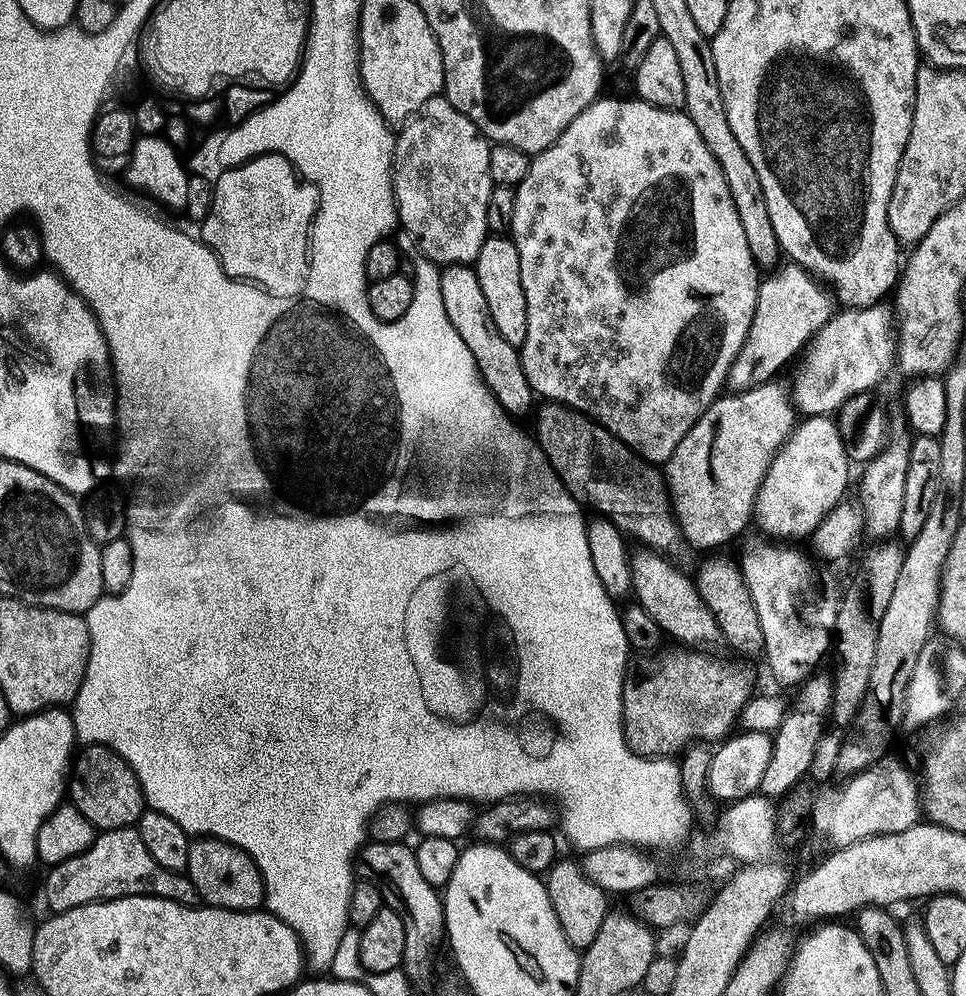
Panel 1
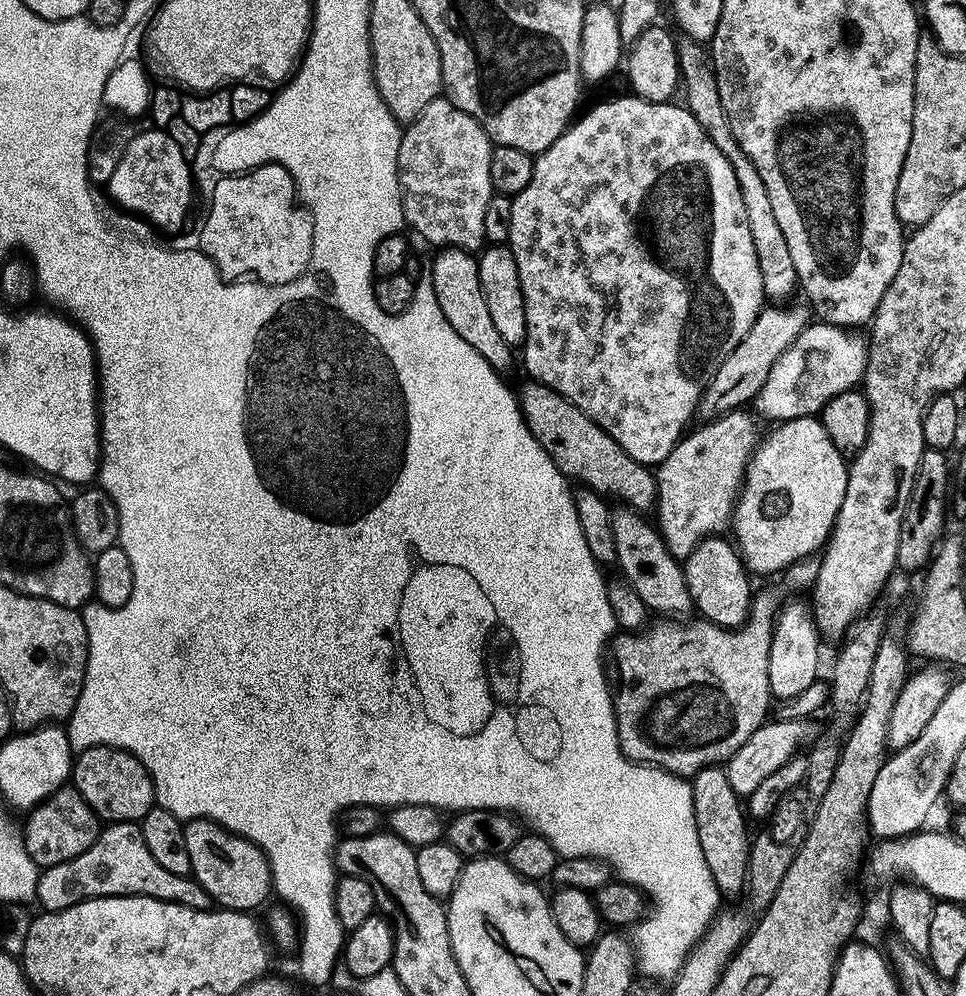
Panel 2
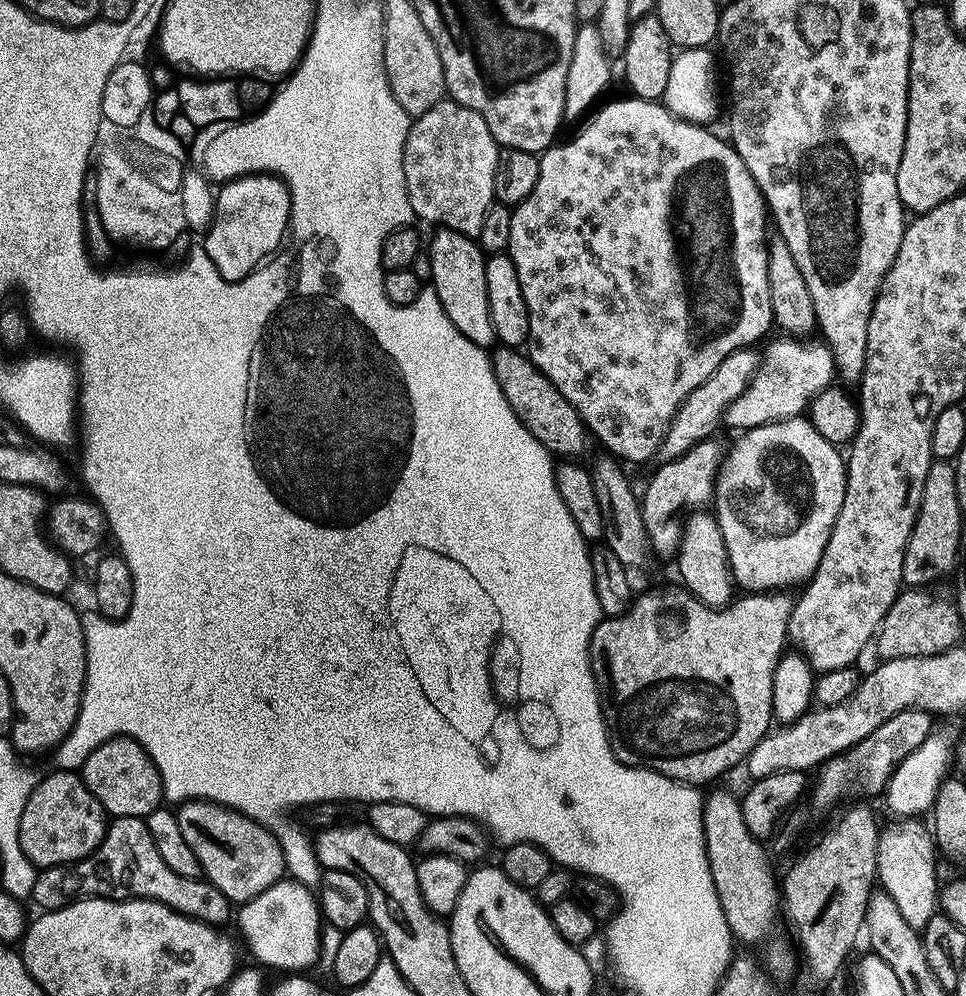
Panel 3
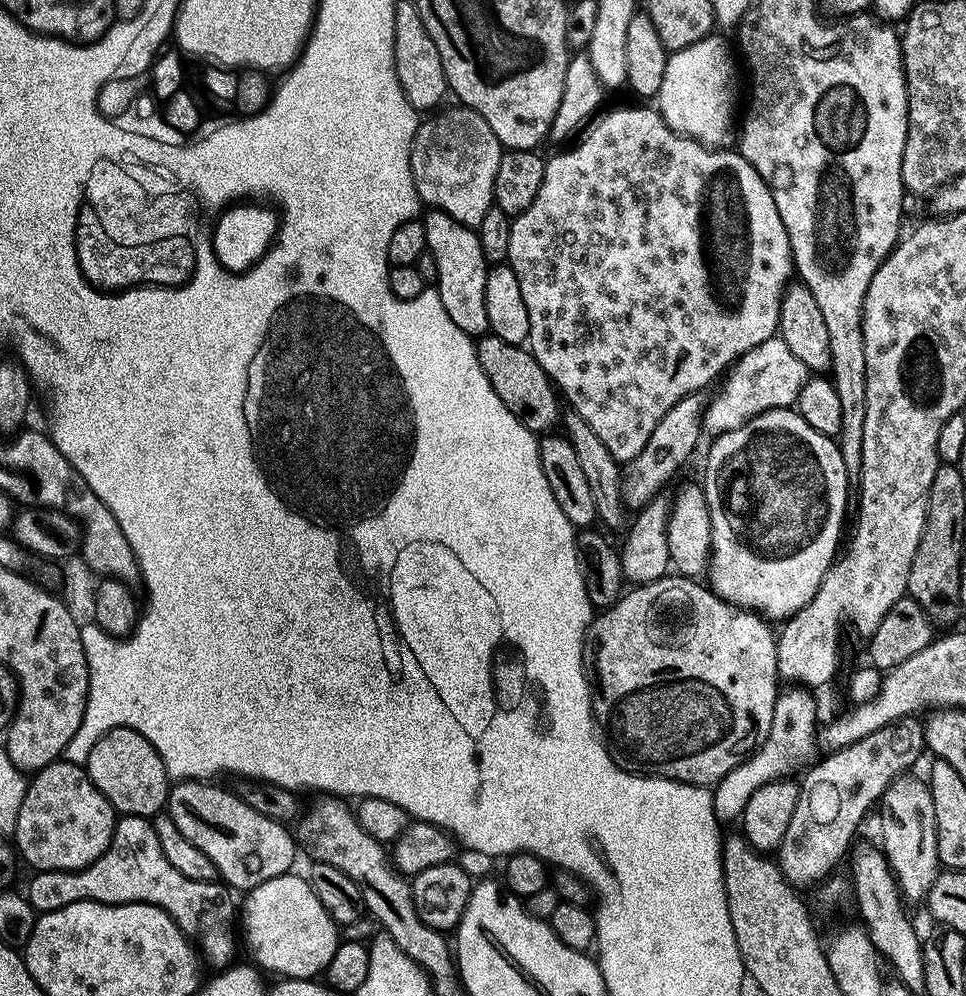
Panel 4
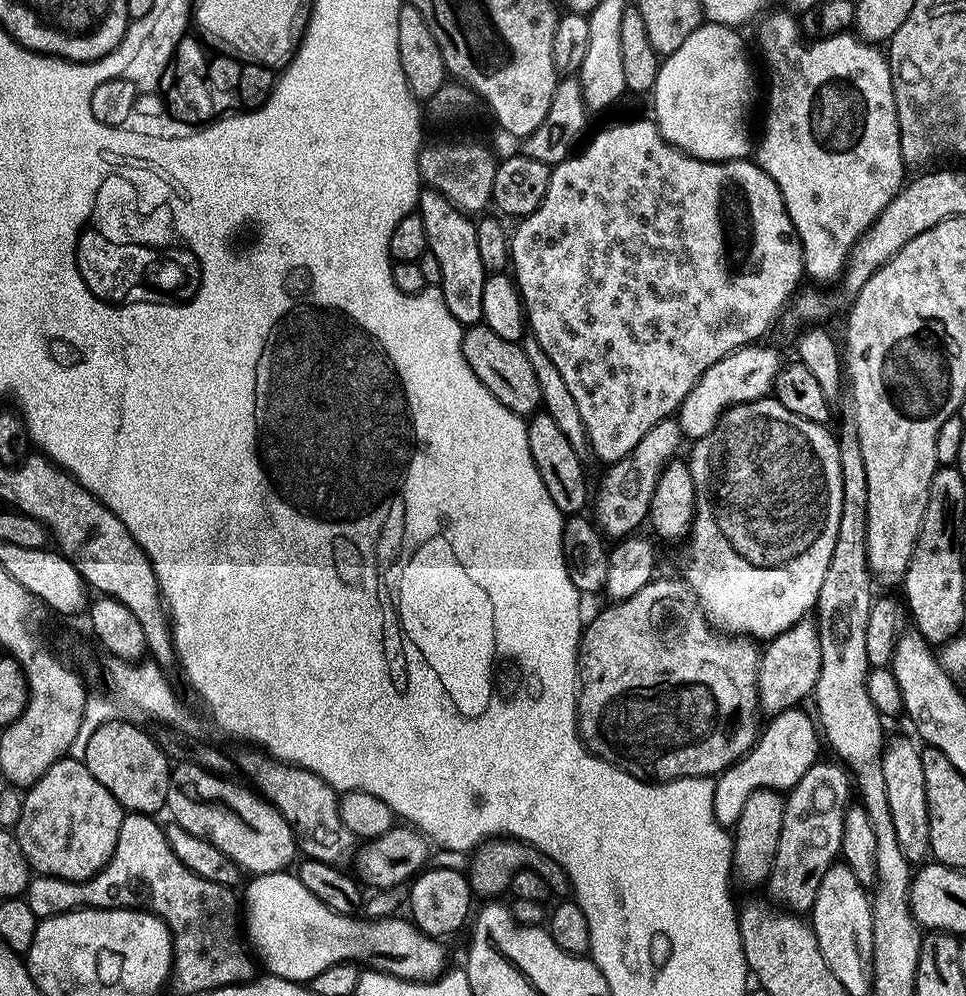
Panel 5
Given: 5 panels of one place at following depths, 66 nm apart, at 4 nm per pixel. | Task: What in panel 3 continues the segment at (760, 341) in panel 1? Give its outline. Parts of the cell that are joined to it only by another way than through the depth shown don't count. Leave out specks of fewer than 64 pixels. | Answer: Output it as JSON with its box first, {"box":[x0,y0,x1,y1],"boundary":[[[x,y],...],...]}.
{"box":[658,347,761,461],"boundary":[[[755,347],[737,348],[726,358],[722,358],[722,363],[718,365],[718,370],[702,382],[688,395],[680,404],[672,418],[672,423],[668,425],[668,432],[664,435],[664,440],[660,444],[658,456],[661,461],[677,460],[686,450],[690,450],[698,442],[715,437],[716,427],[721,427],[724,411],[734,403],[746,390],[746,386],[754,378],[756,367],[760,365],[761,353],[755,352]]]}

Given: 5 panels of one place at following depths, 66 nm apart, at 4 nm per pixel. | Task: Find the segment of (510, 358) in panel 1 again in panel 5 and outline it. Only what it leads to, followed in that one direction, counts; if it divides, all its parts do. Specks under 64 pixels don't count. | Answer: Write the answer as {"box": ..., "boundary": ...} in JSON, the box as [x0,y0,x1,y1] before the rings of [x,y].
{"box":[418,187,486,326],"boundary":[[[425,187],[420,193],[418,214],[426,222],[428,251],[438,258],[442,268],[440,293],[444,295],[446,310],[454,314],[461,326],[478,324],[483,321],[482,286],[486,273],[478,256],[476,225],[469,213],[454,207],[447,198],[433,188]]]}

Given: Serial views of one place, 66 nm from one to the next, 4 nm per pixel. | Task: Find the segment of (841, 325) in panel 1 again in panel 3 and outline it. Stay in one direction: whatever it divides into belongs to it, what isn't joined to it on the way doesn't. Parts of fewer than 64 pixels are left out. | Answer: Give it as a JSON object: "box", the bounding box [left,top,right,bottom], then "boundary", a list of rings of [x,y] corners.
{"box":[724,338,837,430],"boundary":[[[800,338],[782,339],[774,341],[768,349],[763,349],[754,378],[744,393],[724,411],[725,425],[729,424],[735,430],[747,430],[775,420],[799,417],[815,396],[833,383],[837,375],[836,363],[832,360],[832,351],[827,344],[816,338],[807,342]]]}

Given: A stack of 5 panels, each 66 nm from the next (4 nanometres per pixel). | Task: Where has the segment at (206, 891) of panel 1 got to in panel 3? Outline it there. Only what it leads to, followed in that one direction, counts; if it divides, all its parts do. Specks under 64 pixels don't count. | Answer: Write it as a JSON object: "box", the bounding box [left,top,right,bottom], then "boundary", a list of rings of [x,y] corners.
{"box":[175,800,285,905],"boundary":[[[185,800],[175,814],[182,838],[186,838],[194,858],[198,858],[203,879],[222,890],[233,905],[250,903],[285,875],[284,851],[279,840],[257,820],[208,800]]]}

